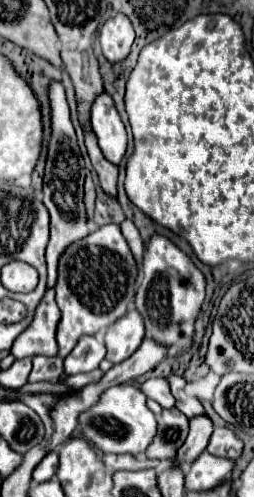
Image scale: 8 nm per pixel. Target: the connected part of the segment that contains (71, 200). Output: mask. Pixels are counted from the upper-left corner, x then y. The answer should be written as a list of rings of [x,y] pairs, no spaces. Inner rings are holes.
[[[51,81],[47,95],[51,103],[51,139],[47,147],[47,163],[45,163],[45,177],[43,177],[43,203],[51,215],[51,239],[47,245],[47,269],[49,269],[47,285],[55,287],[59,255],[73,241],[83,239],[89,233],[89,229],[87,229],[87,217],[85,217],[85,207],[83,207],[85,163],[79,153],[79,145],[77,145],[75,129],[69,117],[69,105],[67,105],[65,89],[61,81]]]

